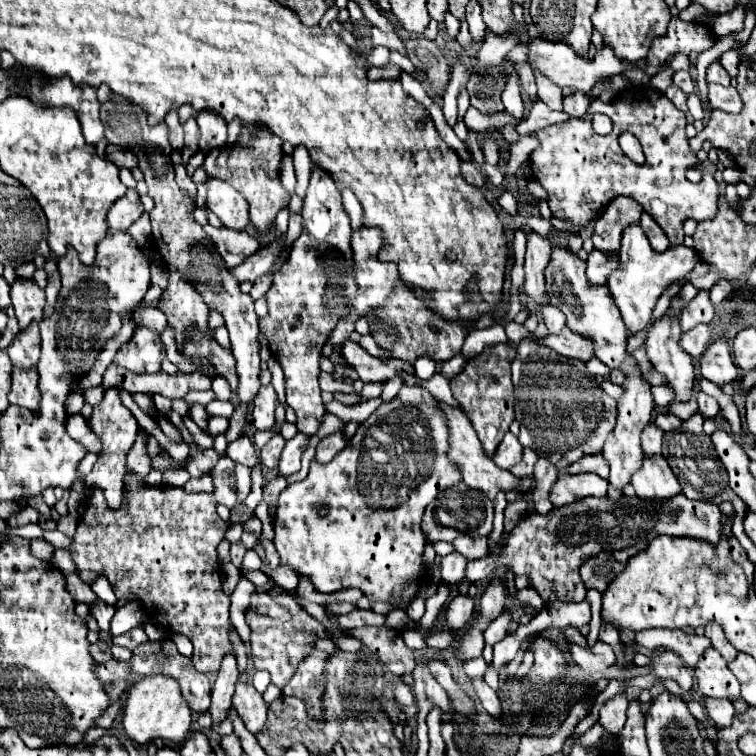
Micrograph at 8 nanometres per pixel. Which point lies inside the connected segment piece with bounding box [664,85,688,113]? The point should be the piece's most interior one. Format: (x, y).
(678, 97)

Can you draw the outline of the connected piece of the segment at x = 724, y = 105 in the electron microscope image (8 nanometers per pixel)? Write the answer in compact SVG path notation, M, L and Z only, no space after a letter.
M708 85L708 97L710 97L710 105L712 109L722 109L726 113L736 115L742 109L742 97L736 91L736 87L728 85Z

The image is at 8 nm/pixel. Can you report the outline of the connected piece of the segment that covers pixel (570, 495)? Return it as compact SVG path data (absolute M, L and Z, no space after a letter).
M564 473L552 487L550 501L554 507L564 507L584 497L606 497L608 481L598 477L596 473L568 475Z

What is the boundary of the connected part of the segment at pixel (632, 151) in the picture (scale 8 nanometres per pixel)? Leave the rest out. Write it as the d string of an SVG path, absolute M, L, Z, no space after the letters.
M625 132L619 136L619 144L624 153L635 163L642 165L645 161L645 156L642 146L636 137L630 133Z

